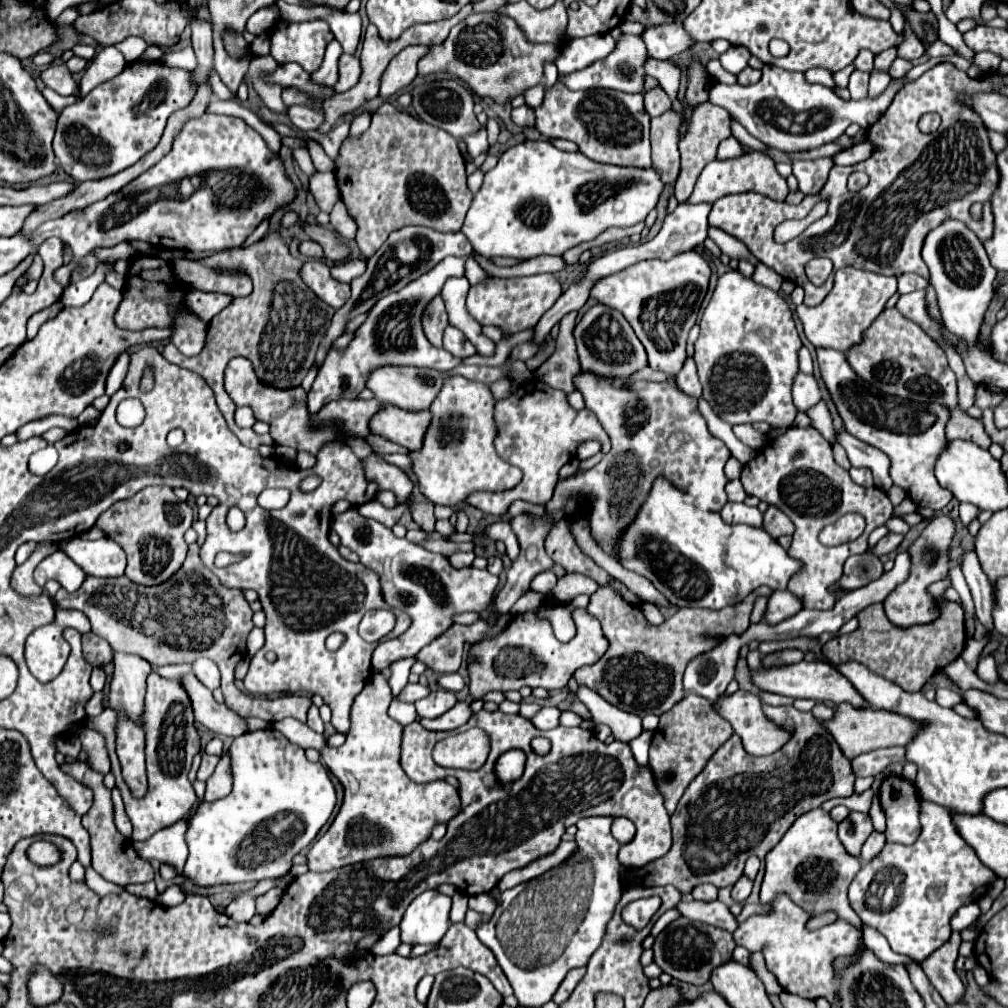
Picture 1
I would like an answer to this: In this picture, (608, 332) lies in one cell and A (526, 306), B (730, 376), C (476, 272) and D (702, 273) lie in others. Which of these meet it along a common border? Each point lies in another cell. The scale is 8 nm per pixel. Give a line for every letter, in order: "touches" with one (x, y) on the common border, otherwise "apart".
A: apart
B: apart
C: apart
D: touches (630, 326)

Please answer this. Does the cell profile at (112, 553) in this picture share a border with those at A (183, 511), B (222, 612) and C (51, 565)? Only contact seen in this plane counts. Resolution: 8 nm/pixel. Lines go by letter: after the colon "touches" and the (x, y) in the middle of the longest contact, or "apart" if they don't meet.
A: touches (122, 550)
B: touches (105, 577)
C: touches (73, 561)

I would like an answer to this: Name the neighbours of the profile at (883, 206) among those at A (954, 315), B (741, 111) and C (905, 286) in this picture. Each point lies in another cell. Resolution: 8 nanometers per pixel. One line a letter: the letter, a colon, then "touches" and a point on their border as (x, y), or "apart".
A: touches (936, 226)
B: touches (889, 106)
C: touches (915, 273)

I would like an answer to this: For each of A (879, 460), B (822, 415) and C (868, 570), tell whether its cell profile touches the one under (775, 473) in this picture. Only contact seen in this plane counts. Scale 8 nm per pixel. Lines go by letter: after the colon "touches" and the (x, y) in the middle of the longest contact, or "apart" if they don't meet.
A: touches (880, 488)
B: touches (821, 435)
C: touches (842, 571)

